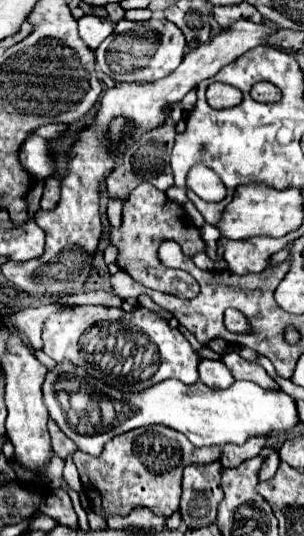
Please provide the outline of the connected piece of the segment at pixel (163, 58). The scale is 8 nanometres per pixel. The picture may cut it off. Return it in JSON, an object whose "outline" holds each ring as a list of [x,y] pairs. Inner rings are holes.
{"outline":[[[149,19],[145,23],[133,23],[133,21],[119,21],[115,25],[115,37],[111,35],[97,47],[95,61],[101,67],[101,71],[111,77],[113,81],[157,81],[183,61],[185,55],[185,37],[181,29],[177,29],[167,19]]]}

